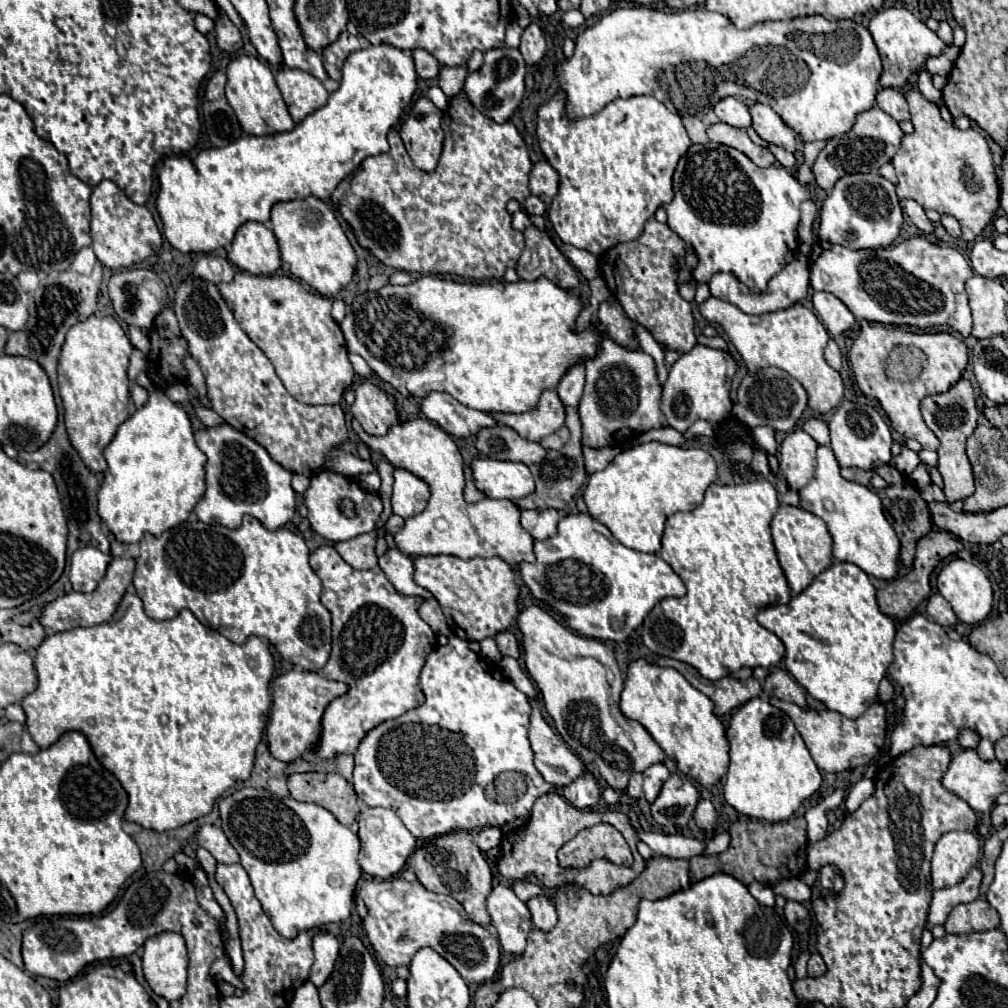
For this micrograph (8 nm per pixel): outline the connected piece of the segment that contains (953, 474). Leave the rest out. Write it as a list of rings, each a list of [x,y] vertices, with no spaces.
[[[960,379],[950,391],[930,395],[922,401],[922,417],[940,441],[936,467],[944,481],[946,503],[954,503],[956,499],[966,499],[974,493],[974,475],[972,475],[972,465],[966,455],[966,439],[972,435],[978,423],[978,413],[980,411],[976,407],[976,397],[968,379]]]

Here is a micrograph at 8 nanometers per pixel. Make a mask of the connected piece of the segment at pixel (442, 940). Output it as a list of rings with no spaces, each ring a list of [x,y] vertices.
[[[394,877],[388,881],[366,881],[358,893],[368,907],[368,917],[364,919],[364,929],[366,929],[368,941],[372,945],[372,951],[376,953],[376,957],[382,959],[386,965],[390,965],[390,967],[410,965],[410,959],[414,957],[414,953],[418,949],[432,947],[462,975],[462,979],[466,983],[484,983],[494,977],[494,973],[500,965],[500,945],[498,945],[496,937],[492,937],[482,925],[466,919],[462,905],[454,897],[432,893],[432,891],[424,889],[424,885],[420,881],[410,883],[402,877]]]

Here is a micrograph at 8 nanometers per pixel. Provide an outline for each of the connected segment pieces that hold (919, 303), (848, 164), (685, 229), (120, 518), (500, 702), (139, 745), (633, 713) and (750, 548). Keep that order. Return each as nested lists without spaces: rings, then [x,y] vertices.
[[[922,237],[898,245],[852,251],[844,245],[818,241],[810,253],[810,285],[814,291],[834,293],[856,319],[888,325],[934,327],[950,325],[960,335],[970,335],[972,317],[964,283],[974,271],[966,257],[952,249],[928,243]]]
[[[872,107],[868,111],[862,111],[856,117],[856,123],[852,125],[852,129],[844,137],[828,139],[826,147],[820,151],[816,163],[812,165],[816,185],[822,187],[824,191],[830,191],[834,187],[834,183],[848,173],[874,173],[874,171],[878,171],[878,167],[882,167],[884,163],[888,163],[894,157],[902,135],[904,133],[902,133],[898,121],[894,121],[880,107]]]
[[[720,143],[692,145],[678,161],[674,173],[674,199],[664,207],[668,213],[668,227],[688,241],[698,255],[698,265],[692,271],[694,281],[684,283],[680,287],[680,295],[686,301],[694,301],[696,285],[708,283],[714,273],[734,273],[752,293],[766,291],[770,277],[782,271],[798,253],[800,203],[806,199],[812,199],[808,187],[798,183],[798,179],[784,167],[772,165],[762,169],[742,151]]]
[[[152,391],[144,407],[136,409],[120,427],[116,437],[104,449],[108,469],[104,471],[104,481],[98,489],[98,515],[108,531],[120,543],[138,543],[144,533],[162,535],[166,529],[188,519],[190,511],[204,493],[204,463],[206,455],[198,449],[192,423],[186,409],[170,401],[162,391]]]
[[[450,633],[448,635],[448,643],[442,647],[436,647],[434,651],[428,653],[424,669],[420,673],[420,687],[426,695],[424,705],[406,711],[402,717],[396,719],[388,719],[384,723],[380,723],[378,727],[374,727],[358,745],[356,753],[354,753],[354,791],[358,795],[358,799],[362,799],[366,805],[370,807],[388,807],[392,809],[402,823],[406,825],[406,829],[418,837],[418,839],[426,839],[426,837],[436,837],[436,835],[444,835],[448,831],[456,831],[456,829],[464,829],[464,831],[472,831],[472,829],[482,829],[482,827],[502,827],[506,821],[516,819],[516,817],[526,817],[530,815],[530,809],[534,805],[534,801],[548,793],[552,789],[550,783],[546,783],[542,779],[542,775],[538,773],[538,769],[532,763],[532,749],[530,749],[530,741],[528,741],[528,721],[530,721],[530,703],[528,697],[518,691],[502,673],[496,665],[488,663],[484,657],[480,657],[478,653],[474,653],[470,649],[470,643],[466,639],[460,639],[458,635]]]
[[[126,593],[122,597],[122,603],[118,605],[112,621],[96,625],[96,627],[76,627],[72,631],[54,633],[50,637],[46,637],[40,643],[40,647],[36,649],[34,665],[38,671],[38,687],[34,693],[30,693],[22,701],[22,709],[26,713],[24,727],[28,729],[30,737],[36,741],[36,745],[40,749],[50,747],[66,731],[80,731],[82,735],[86,735],[98,761],[102,761],[102,765],[106,769],[110,769],[110,773],[114,773],[114,777],[118,777],[120,785],[128,793],[128,809],[124,815],[126,821],[138,823],[144,829],[152,829],[152,831],[168,831],[168,829],[182,827],[202,815],[208,815],[212,811],[216,799],[220,799],[238,781],[246,781],[250,777],[256,745],[262,739],[262,731],[268,723],[268,713],[270,713],[270,703],[272,703],[268,685],[270,685],[270,679],[274,673],[274,659],[268,651],[268,645],[262,639],[250,637],[244,645],[236,645],[236,643],[228,641],[226,637],[222,637],[218,631],[202,625],[194,617],[194,613],[188,609],[180,611],[178,617],[174,617],[174,619],[154,621],[144,613],[142,599],[134,593]]]
[[[644,659],[634,661],[626,673],[620,711],[626,717],[642,723],[664,751],[668,747],[674,753],[678,769],[686,777],[698,779],[698,783],[704,787],[710,787],[726,777],[726,765],[730,763],[726,727],[714,715],[712,701],[694,689],[676,669],[658,667],[646,663]]]
[[[752,479],[738,485],[712,483],[706,489],[702,505],[686,513],[674,513],[666,521],[660,557],[684,581],[688,593],[684,597],[662,599],[644,619],[642,641],[650,651],[688,663],[710,681],[718,681],[726,675],[732,675],[742,667],[768,669],[782,661],[786,653],[782,641],[756,621],[756,613],[762,607],[790,601],[790,587],[778,563],[770,535],[770,521],[776,511],[776,489],[764,479]]]

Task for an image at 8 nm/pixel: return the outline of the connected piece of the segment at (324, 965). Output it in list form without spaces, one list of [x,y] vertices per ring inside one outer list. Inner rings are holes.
[[[324,933],[324,935],[316,935],[312,939],[312,947],[314,947],[314,965],[312,965],[312,973],[310,973],[310,981],[316,987],[322,987],[326,983],[326,977],[330,977],[332,969],[334,969],[334,961],[338,957],[340,951],[340,943],[334,935]]]

